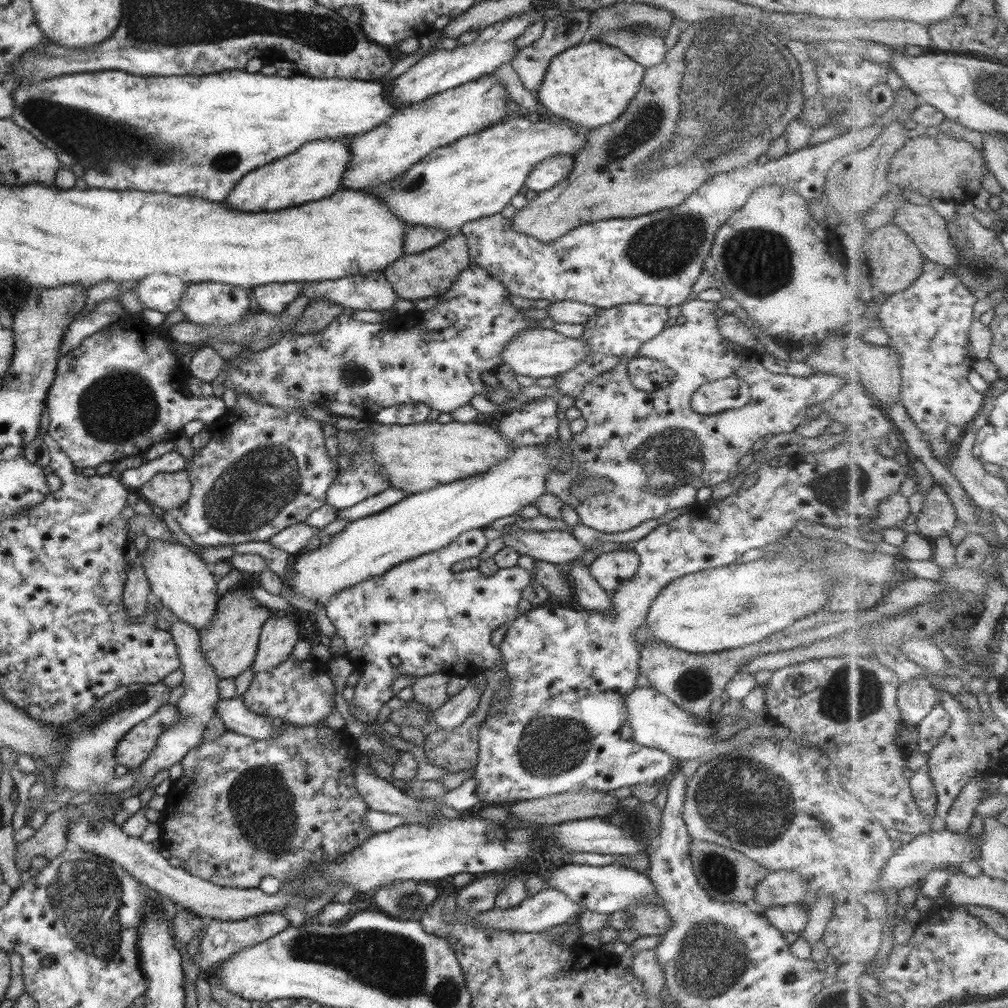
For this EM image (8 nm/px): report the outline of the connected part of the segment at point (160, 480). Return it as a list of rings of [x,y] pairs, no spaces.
[[[185,470],[157,473],[136,491],[149,505],[175,512],[184,507],[190,494],[190,480]]]

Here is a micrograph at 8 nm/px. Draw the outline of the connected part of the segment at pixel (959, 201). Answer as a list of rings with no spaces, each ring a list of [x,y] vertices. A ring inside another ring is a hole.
[[[921,133],[918,138],[909,139],[907,146],[894,154],[888,181],[896,190],[901,186],[910,188],[926,198],[953,201],[959,207],[967,208],[982,192],[984,176],[989,173],[984,152],[973,144],[941,133],[935,138]]]

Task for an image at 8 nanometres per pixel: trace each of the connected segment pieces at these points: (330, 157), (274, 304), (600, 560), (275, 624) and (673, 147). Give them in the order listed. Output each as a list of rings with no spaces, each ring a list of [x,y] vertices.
[[[337,138],[307,142],[283,158],[258,166],[244,174],[221,203],[231,210],[260,213],[327,198],[342,186],[342,174],[350,159],[349,140]]]
[[[303,282],[267,283],[254,286],[251,291],[259,309],[277,314],[286,309],[303,287]]]
[[[629,551],[601,554],[594,558],[588,567],[595,582],[607,594],[611,594],[616,586],[621,585],[623,581],[635,574],[638,566],[638,556]]]
[[[276,612],[261,628],[250,669],[253,674],[269,672],[290,657],[297,640],[295,613]]]
[[[721,16],[709,20],[699,20],[689,26],[683,25],[676,44],[667,50],[663,62],[644,70],[638,93],[631,99],[627,108],[615,122],[589,131],[585,144],[572,155],[572,169],[566,179],[558,182],[549,190],[537,193],[523,208],[515,210],[510,218],[512,227],[521,234],[532,236],[541,242],[551,242],[558,239],[568,230],[576,226],[606,218],[635,218],[639,214],[649,214],[664,208],[679,206],[688,196],[691,196],[703,182],[716,174],[725,174],[734,168],[743,168],[755,161],[766,152],[766,147],[775,138],[783,135],[785,127],[792,120],[797,120],[802,112],[804,98],[801,92],[800,68],[783,41],[765,31],[758,22],[747,17]]]

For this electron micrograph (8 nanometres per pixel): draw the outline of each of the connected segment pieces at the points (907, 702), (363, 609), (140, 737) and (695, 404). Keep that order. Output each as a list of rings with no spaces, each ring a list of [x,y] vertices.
[[[911,679],[899,687],[898,705],[906,724],[917,726],[939,702],[939,690],[927,679]]]
[[[467,530],[443,549],[411,558],[381,576],[340,590],[324,605],[325,617],[335,628],[336,635],[344,640],[343,656],[361,673],[354,684],[353,698],[348,703],[349,712],[355,720],[375,722],[379,709],[392,697],[389,688],[391,680],[399,675],[422,677],[443,673],[470,678],[498,667],[496,664],[504,664],[500,650],[491,644],[490,634],[495,628],[507,626],[519,616],[516,607],[519,596],[524,588],[533,583],[533,578],[517,565],[499,568],[491,576],[485,576],[477,569],[451,572],[453,564],[477,557],[486,545],[483,530]]]
[[[161,705],[150,717],[132,726],[118,741],[115,764],[127,769],[138,768],[149,756],[156,738],[178,717],[176,705]]]
[[[721,378],[699,385],[691,394],[690,407],[697,414],[738,409],[749,402],[749,391],[747,383],[740,378]]]

